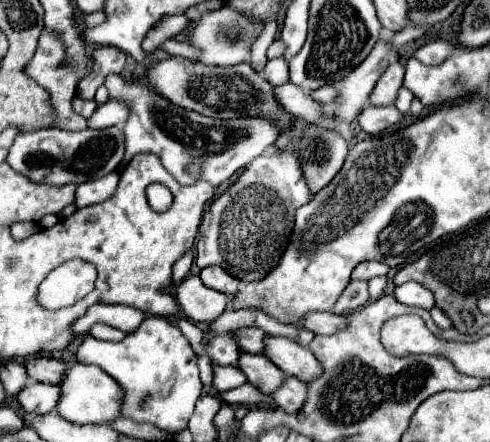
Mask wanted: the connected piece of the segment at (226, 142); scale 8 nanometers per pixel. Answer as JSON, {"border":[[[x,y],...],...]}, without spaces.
{"border":[[[113,75],[107,77],[105,87],[109,89],[111,99],[129,105],[129,119],[123,127],[127,145],[123,161],[129,161],[137,153],[155,153],[161,157],[163,167],[173,173],[181,185],[193,185],[203,179],[213,187],[219,187],[231,175],[245,169],[245,165],[249,165],[279,137],[277,127],[265,119],[221,121],[183,109],[169,99],[165,101],[157,89],[145,83],[145,79],[139,81],[139,77],[123,79],[121,75]]]}

